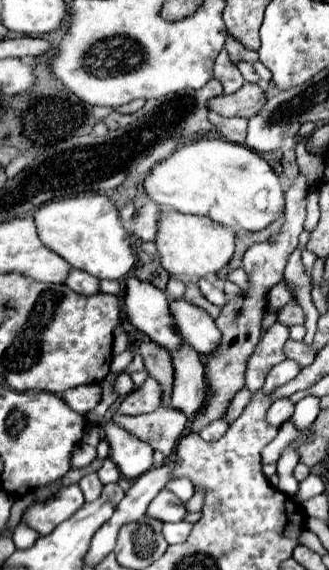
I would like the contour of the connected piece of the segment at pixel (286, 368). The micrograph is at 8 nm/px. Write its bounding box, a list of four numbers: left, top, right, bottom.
[264,359,302,393]

